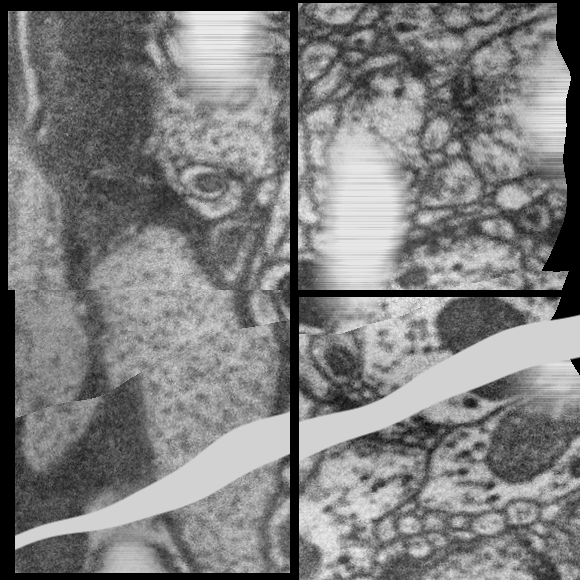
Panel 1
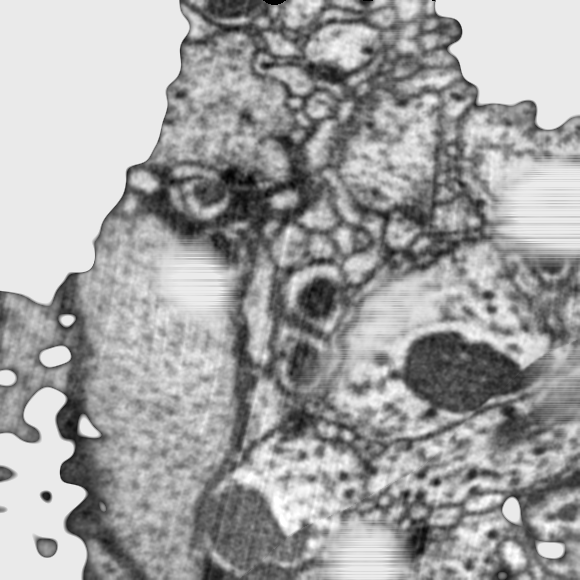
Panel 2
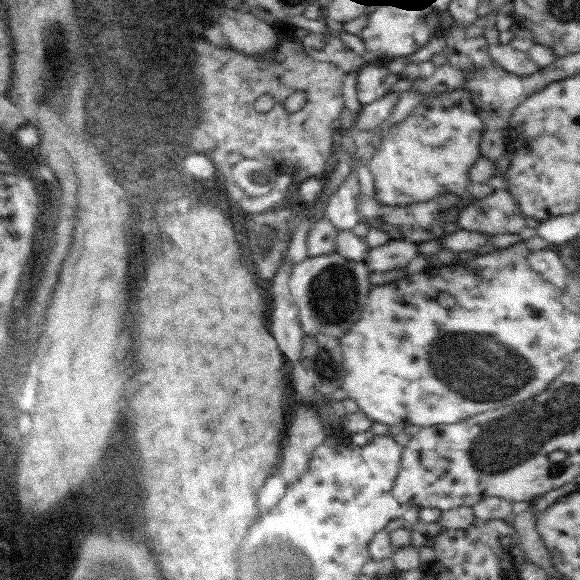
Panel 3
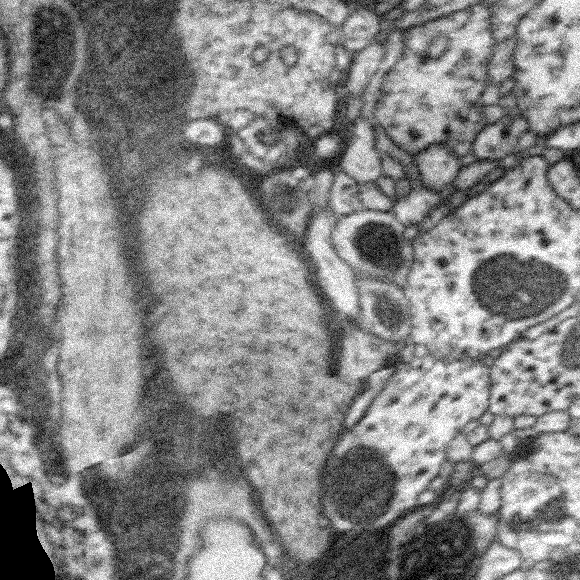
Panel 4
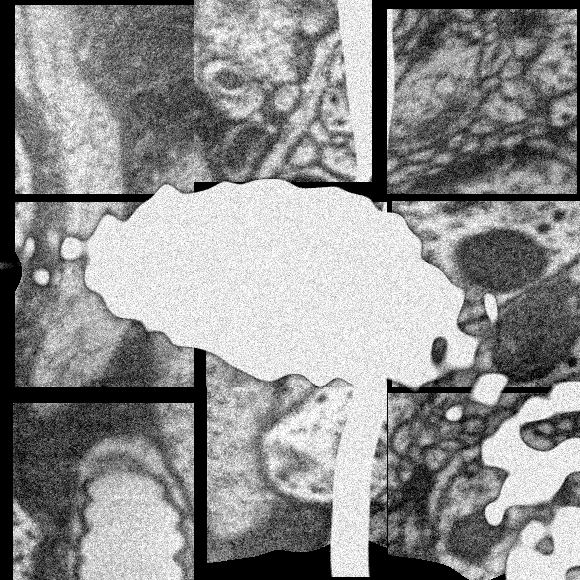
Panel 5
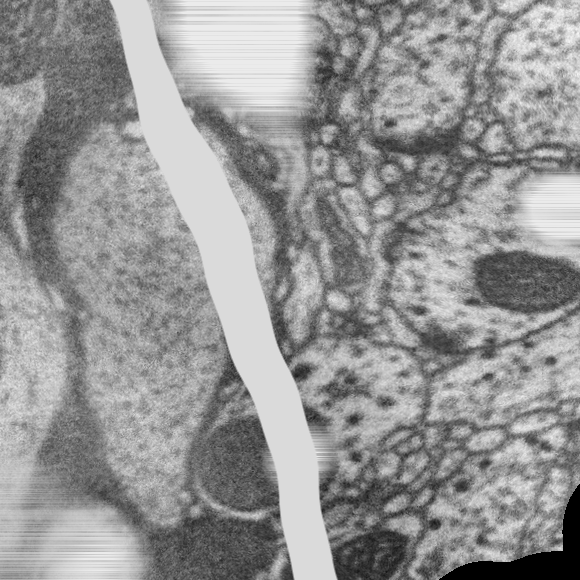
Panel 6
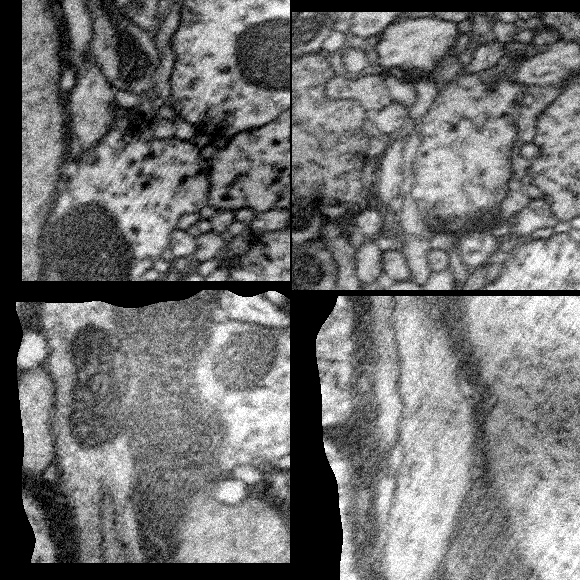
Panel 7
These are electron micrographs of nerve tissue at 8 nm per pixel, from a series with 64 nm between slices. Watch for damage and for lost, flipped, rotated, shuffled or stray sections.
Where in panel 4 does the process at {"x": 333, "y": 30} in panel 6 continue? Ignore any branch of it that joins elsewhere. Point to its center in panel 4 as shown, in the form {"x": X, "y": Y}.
{"x": 335, "y": 11}

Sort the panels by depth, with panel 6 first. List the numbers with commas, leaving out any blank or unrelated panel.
6, 7, 2, 4, 3, 1, 5

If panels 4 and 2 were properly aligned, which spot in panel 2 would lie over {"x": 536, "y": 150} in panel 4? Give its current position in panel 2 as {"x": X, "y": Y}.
{"x": 489, "y": 234}

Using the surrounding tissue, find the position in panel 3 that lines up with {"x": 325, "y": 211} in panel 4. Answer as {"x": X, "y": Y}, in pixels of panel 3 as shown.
{"x": 296, "y": 251}

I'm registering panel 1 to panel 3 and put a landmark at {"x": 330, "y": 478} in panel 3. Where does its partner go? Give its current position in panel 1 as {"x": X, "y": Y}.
{"x": 336, "y": 468}

